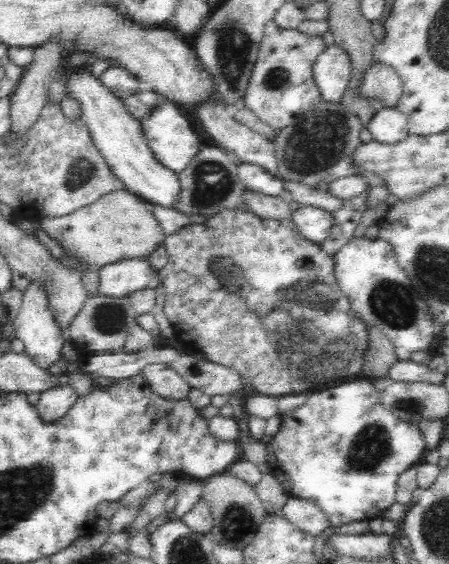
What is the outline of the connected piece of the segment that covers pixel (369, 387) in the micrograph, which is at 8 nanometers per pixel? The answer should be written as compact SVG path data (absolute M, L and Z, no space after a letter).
M351 380L315 392L295 410L280 415L281 426L266 447L266 463L272 476L291 497L313 501L331 521L342 526L379 517L396 502L397 482L405 471L418 464L426 450L424 437L415 424L401 421L381 401L385 381Z

